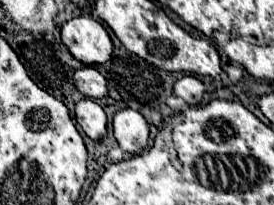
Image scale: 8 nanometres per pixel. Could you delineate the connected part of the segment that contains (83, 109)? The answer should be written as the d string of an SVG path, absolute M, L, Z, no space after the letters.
M82 99L78 101L76 109L74 109L76 117L78 117L78 125L84 129L84 133L90 139L100 139L106 135L106 113L104 109L94 101L94 99Z

